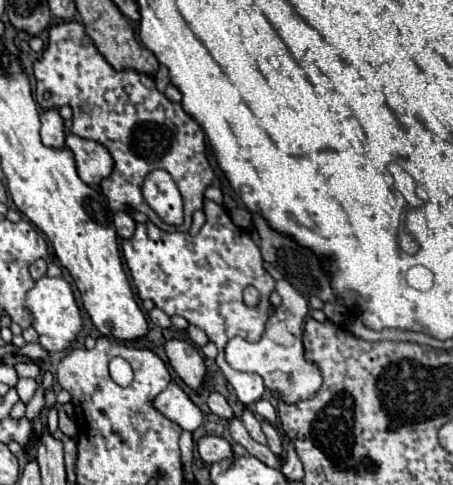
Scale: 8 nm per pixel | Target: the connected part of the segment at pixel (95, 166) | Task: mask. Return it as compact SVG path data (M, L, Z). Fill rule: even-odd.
M69 134L65 138L65 144L73 150L77 160L77 172L85 184L99 186L99 182L113 172L113 158L103 144L79 138L75 134Z

